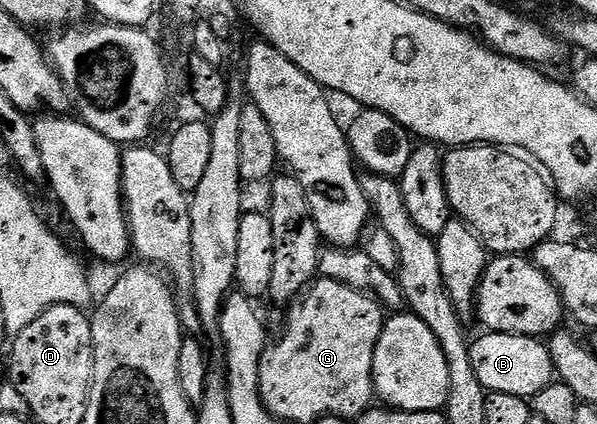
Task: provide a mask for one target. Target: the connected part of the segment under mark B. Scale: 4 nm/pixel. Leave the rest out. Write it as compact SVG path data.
M487 332L480 340L471 340L471 361L473 370L481 386L488 392L500 392L501 394L517 394L524 398L537 395L545 386L549 386L556 379L555 363L551 357L551 349L542 339L534 336L518 336L508 332Z

